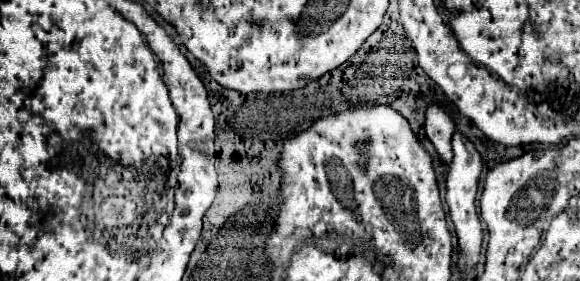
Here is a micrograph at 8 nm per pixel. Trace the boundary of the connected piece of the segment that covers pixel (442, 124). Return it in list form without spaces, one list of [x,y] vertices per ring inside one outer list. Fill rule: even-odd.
[[[430,103],[426,109],[426,125],[424,127],[426,127],[426,137],[434,143],[442,161],[448,165],[452,159],[450,139],[454,133],[454,119],[448,115],[448,111],[442,105]]]

